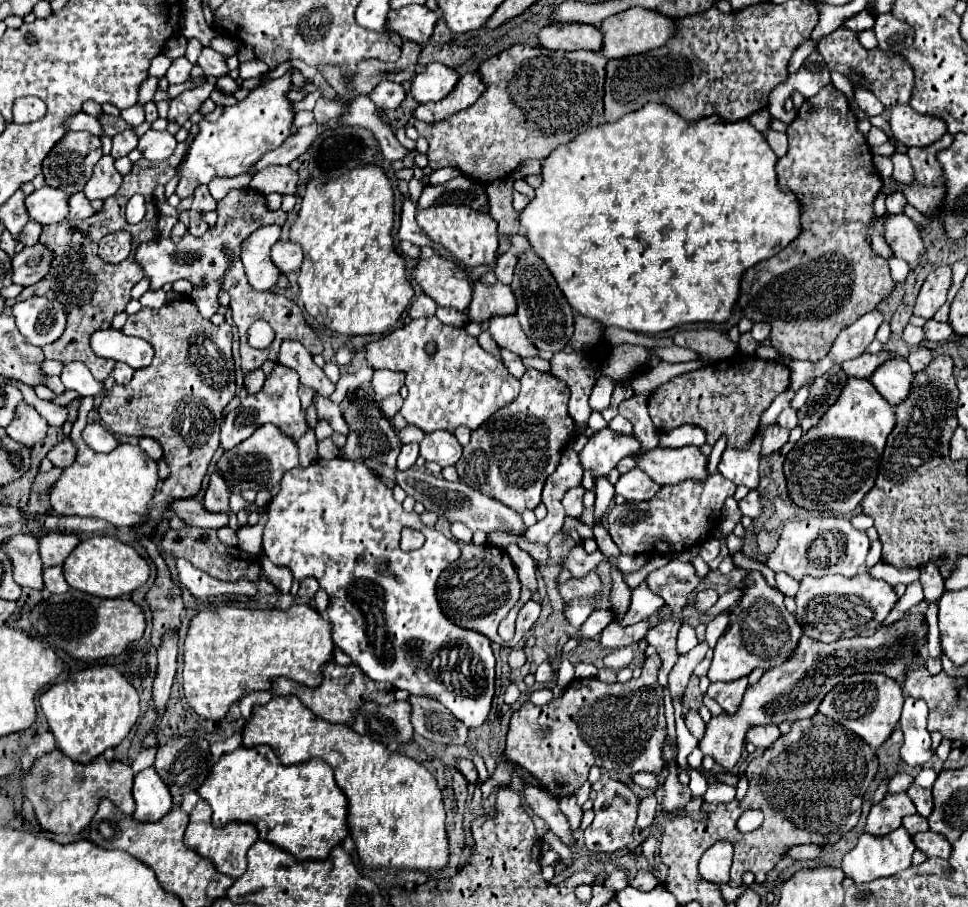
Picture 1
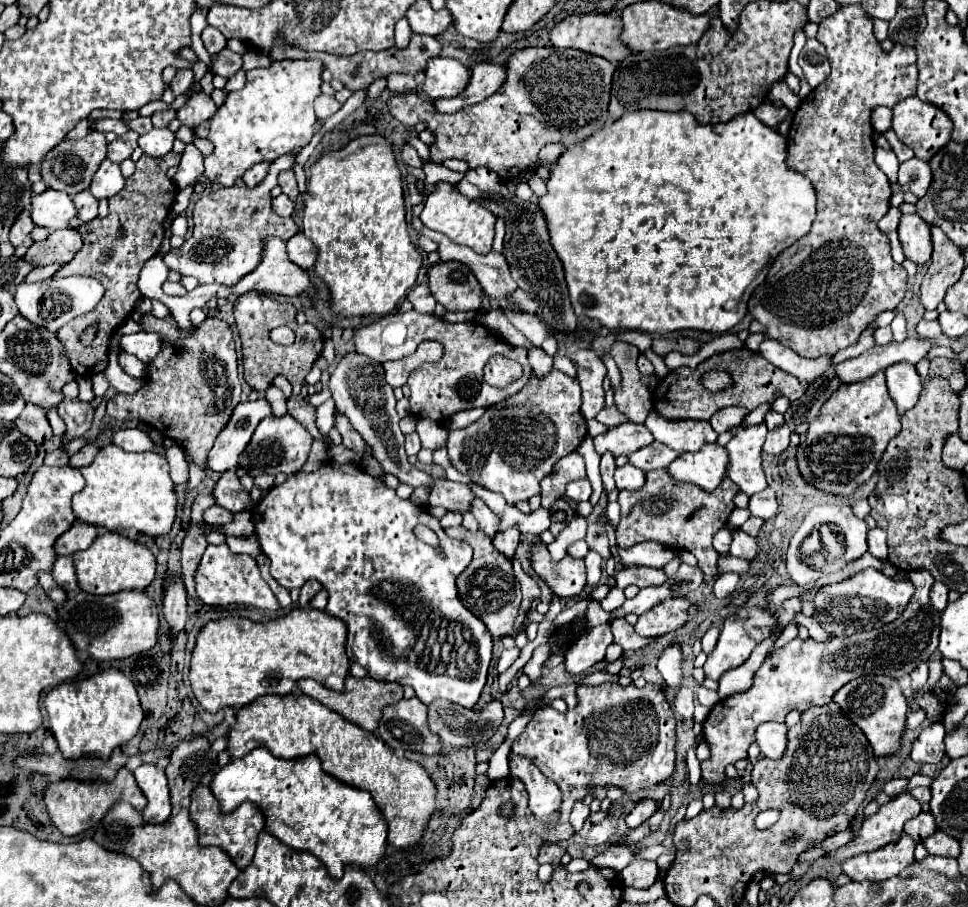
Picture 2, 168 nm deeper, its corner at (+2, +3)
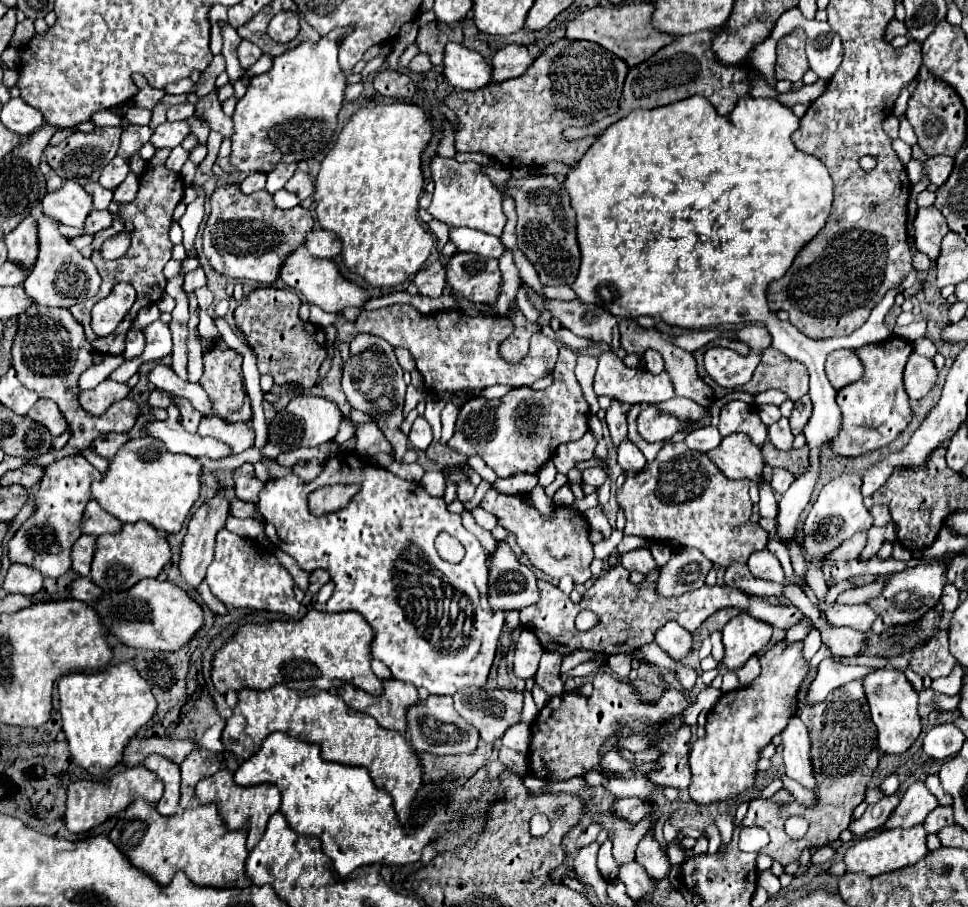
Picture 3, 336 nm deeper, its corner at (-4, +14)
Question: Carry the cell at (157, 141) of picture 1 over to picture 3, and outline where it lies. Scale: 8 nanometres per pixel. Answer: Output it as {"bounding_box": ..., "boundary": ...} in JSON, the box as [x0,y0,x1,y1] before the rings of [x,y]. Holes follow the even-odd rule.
{"bounding_box":[150,122,190,148],"boundary":[[[164,122],[158,128],[154,128],[150,142],[154,144],[154,148],[176,148],[188,132],[190,128],[186,122]]]}

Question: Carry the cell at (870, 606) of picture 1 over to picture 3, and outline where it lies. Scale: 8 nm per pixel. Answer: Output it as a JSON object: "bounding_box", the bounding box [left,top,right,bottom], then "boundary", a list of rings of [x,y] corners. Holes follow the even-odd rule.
{"bounding_box":[870,562,946,626],"boundary":[[[932,562],[932,564],[918,564],[914,568],[906,568],[902,572],[890,574],[882,592],[870,600],[872,610],[882,616],[886,626],[914,622],[922,612],[926,612],[926,608],[934,606],[940,600],[940,594],[944,588],[944,578],[942,578],[944,570],[946,570],[944,564]]]}

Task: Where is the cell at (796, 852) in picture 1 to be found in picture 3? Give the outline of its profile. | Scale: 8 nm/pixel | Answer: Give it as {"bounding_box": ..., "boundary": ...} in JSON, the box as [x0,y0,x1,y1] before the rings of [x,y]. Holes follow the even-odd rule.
{"bounding_box":[848,792,900,836],"boundary":[[[894,792],[892,796],[884,796],[878,804],[868,806],[866,812],[864,812],[864,816],[860,820],[852,820],[850,826],[848,826],[848,830],[854,836],[862,836],[862,834],[866,834],[870,830],[880,828],[888,820],[888,816],[892,814],[892,810],[898,806],[898,802],[900,802],[900,792]]]}

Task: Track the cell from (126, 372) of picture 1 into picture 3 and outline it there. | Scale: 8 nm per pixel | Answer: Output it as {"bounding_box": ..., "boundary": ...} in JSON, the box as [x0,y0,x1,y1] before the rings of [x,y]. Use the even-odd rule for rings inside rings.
{"bounding_box":[124,330,144,360],"boundary":[[[142,330],[128,332],[124,358],[126,358],[126,360],[132,360],[132,358],[138,358],[142,352],[144,352],[144,336],[142,336]]]}

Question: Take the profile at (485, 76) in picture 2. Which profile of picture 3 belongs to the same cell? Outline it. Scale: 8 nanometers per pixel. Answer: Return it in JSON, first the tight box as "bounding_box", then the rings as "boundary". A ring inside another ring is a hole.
{"bounding_box":[492,44,534,82],"boundary":[[[508,44],[500,48],[492,58],[492,82],[504,82],[516,76],[522,76],[532,64],[534,56],[528,54],[526,46]]]}

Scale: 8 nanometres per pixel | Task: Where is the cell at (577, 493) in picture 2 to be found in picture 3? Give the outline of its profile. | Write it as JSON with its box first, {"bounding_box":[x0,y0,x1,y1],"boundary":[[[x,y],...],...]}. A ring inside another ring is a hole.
{"bounding_box":[582,468,606,488],"boundary":[[[586,468],[582,472],[582,482],[588,484],[588,486],[594,486],[594,488],[600,488],[604,482],[606,482],[606,470],[602,468]]]}

